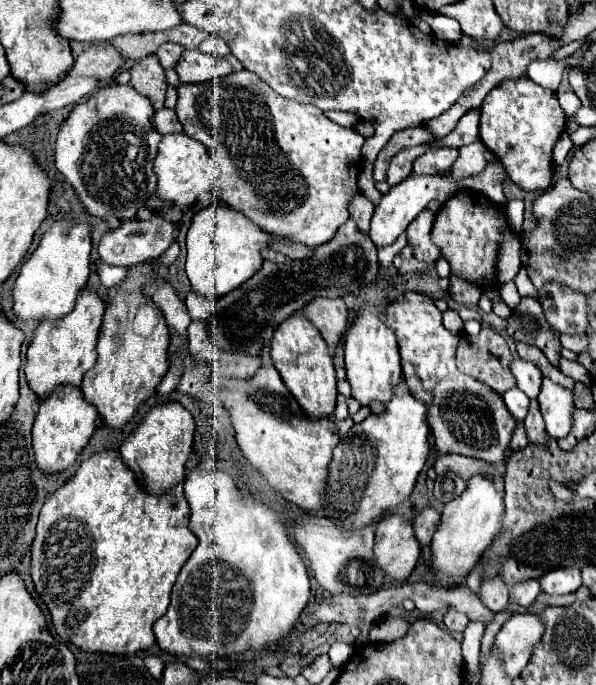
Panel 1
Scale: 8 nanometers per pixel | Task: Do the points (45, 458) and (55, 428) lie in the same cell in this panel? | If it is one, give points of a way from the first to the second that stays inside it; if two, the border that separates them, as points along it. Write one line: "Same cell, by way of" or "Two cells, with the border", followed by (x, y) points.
Same cell, by way of (56, 449)

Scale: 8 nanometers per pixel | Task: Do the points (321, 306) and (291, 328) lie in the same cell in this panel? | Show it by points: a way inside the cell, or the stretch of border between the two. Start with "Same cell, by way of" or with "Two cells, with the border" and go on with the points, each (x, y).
Two cells, with the border (303, 312), (314, 324), (314, 327), (320, 331), (328, 347), (333, 349)

